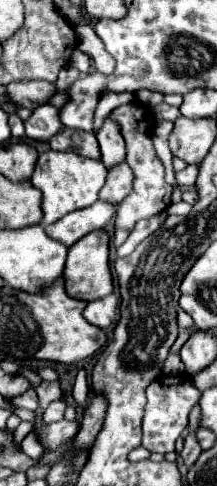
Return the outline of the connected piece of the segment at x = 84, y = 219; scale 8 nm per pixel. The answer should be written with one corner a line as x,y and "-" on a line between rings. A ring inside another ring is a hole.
98,199
94,205
72,211
72,213
64,215
62,219
58,219
56,223
46,225
46,231
52,239
58,239
66,247
70,247
72,243
76,243
90,231
104,229
110,223
110,219
114,217
114,213
116,213
116,205
104,203

